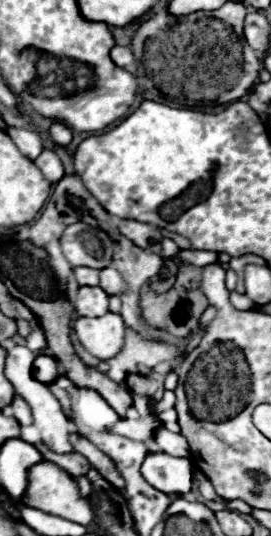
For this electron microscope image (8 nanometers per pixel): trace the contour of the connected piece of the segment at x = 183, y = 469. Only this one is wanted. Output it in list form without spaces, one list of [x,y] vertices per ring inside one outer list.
[[[149,452],[141,464],[143,478],[165,494],[187,494],[191,490],[191,460],[165,452]]]

